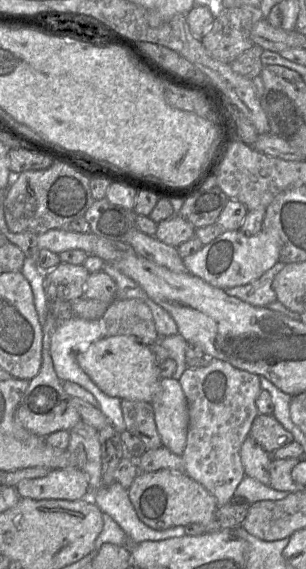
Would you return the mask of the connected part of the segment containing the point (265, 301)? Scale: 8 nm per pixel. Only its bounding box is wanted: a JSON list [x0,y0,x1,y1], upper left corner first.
[225,261,286,307]

